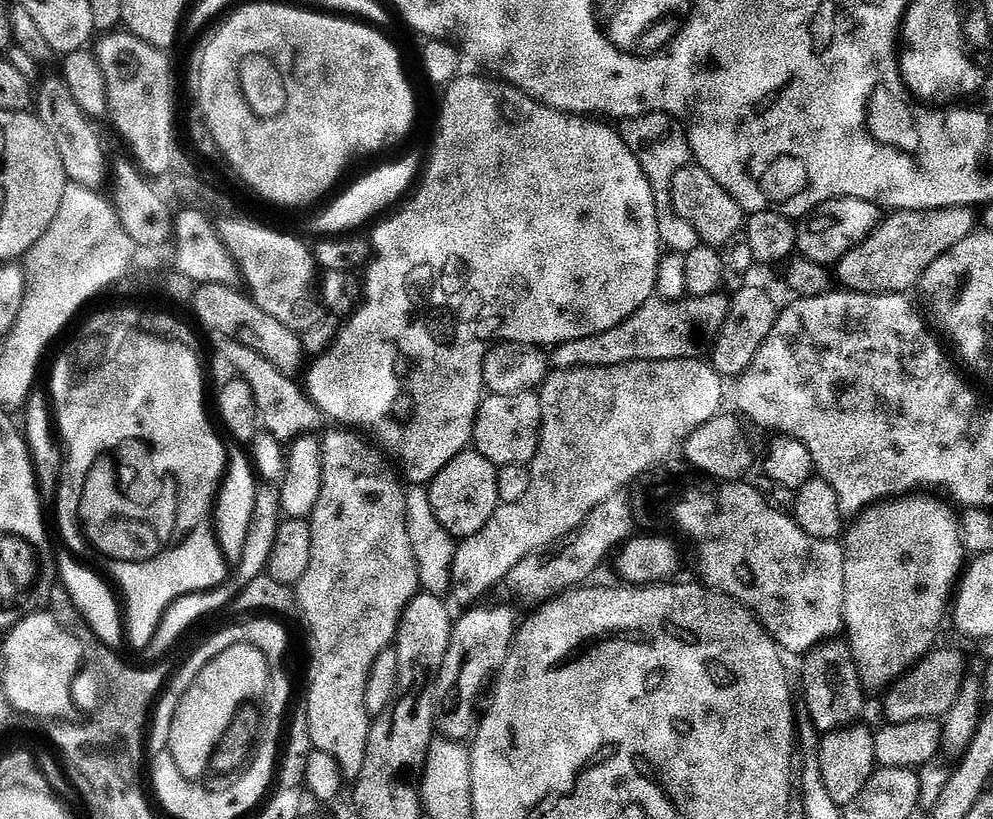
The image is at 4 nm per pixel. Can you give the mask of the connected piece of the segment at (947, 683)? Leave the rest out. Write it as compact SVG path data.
M952 648L933 650L915 666L907 669L899 680L889 684L884 696L884 720L901 724L910 720L927 720L947 716L964 687L964 656Z

